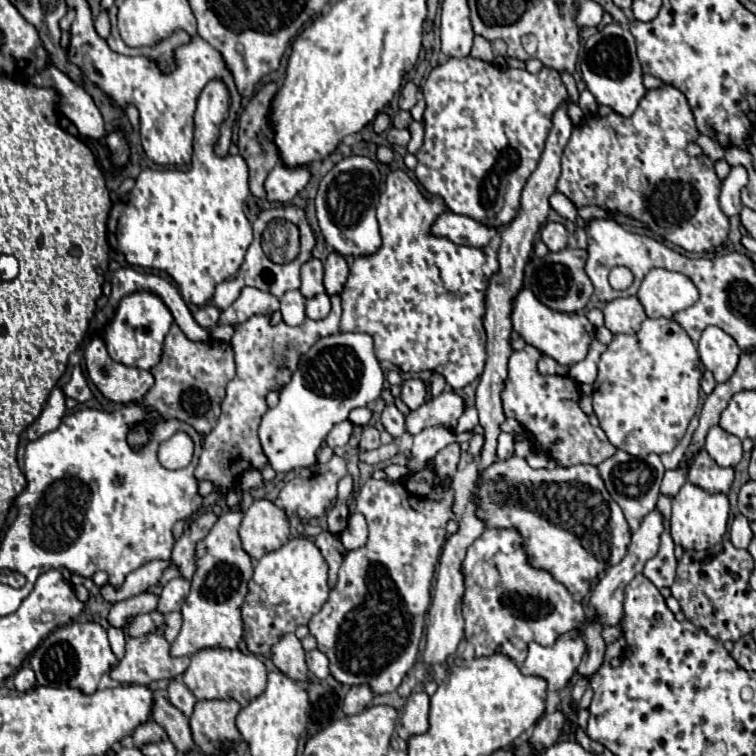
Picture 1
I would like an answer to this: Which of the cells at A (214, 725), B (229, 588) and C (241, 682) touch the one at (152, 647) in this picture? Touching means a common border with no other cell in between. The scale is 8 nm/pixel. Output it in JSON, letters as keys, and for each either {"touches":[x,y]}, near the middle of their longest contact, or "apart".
{"A":"apart","B":{"touches":[176,656]},"C":{"touches":[187,667]}}

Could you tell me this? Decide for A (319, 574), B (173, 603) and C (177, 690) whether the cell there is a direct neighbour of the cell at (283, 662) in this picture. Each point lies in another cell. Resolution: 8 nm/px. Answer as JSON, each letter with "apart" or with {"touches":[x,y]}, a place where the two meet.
{"A":{"touches":[278,640]},"B":"apart","C":"apart"}

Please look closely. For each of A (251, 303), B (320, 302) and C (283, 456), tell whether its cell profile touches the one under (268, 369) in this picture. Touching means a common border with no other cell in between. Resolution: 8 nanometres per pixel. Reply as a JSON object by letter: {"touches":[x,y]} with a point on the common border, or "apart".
{"A":{"touches":[252,316]},"B":{"touches":[326,316]},"C":{"touches":[303,354]}}

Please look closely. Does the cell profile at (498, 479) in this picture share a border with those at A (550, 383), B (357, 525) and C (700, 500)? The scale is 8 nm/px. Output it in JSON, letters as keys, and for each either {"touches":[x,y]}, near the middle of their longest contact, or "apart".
{"A":{"touches":[576,464]},"B":"apart","C":"apart"}

